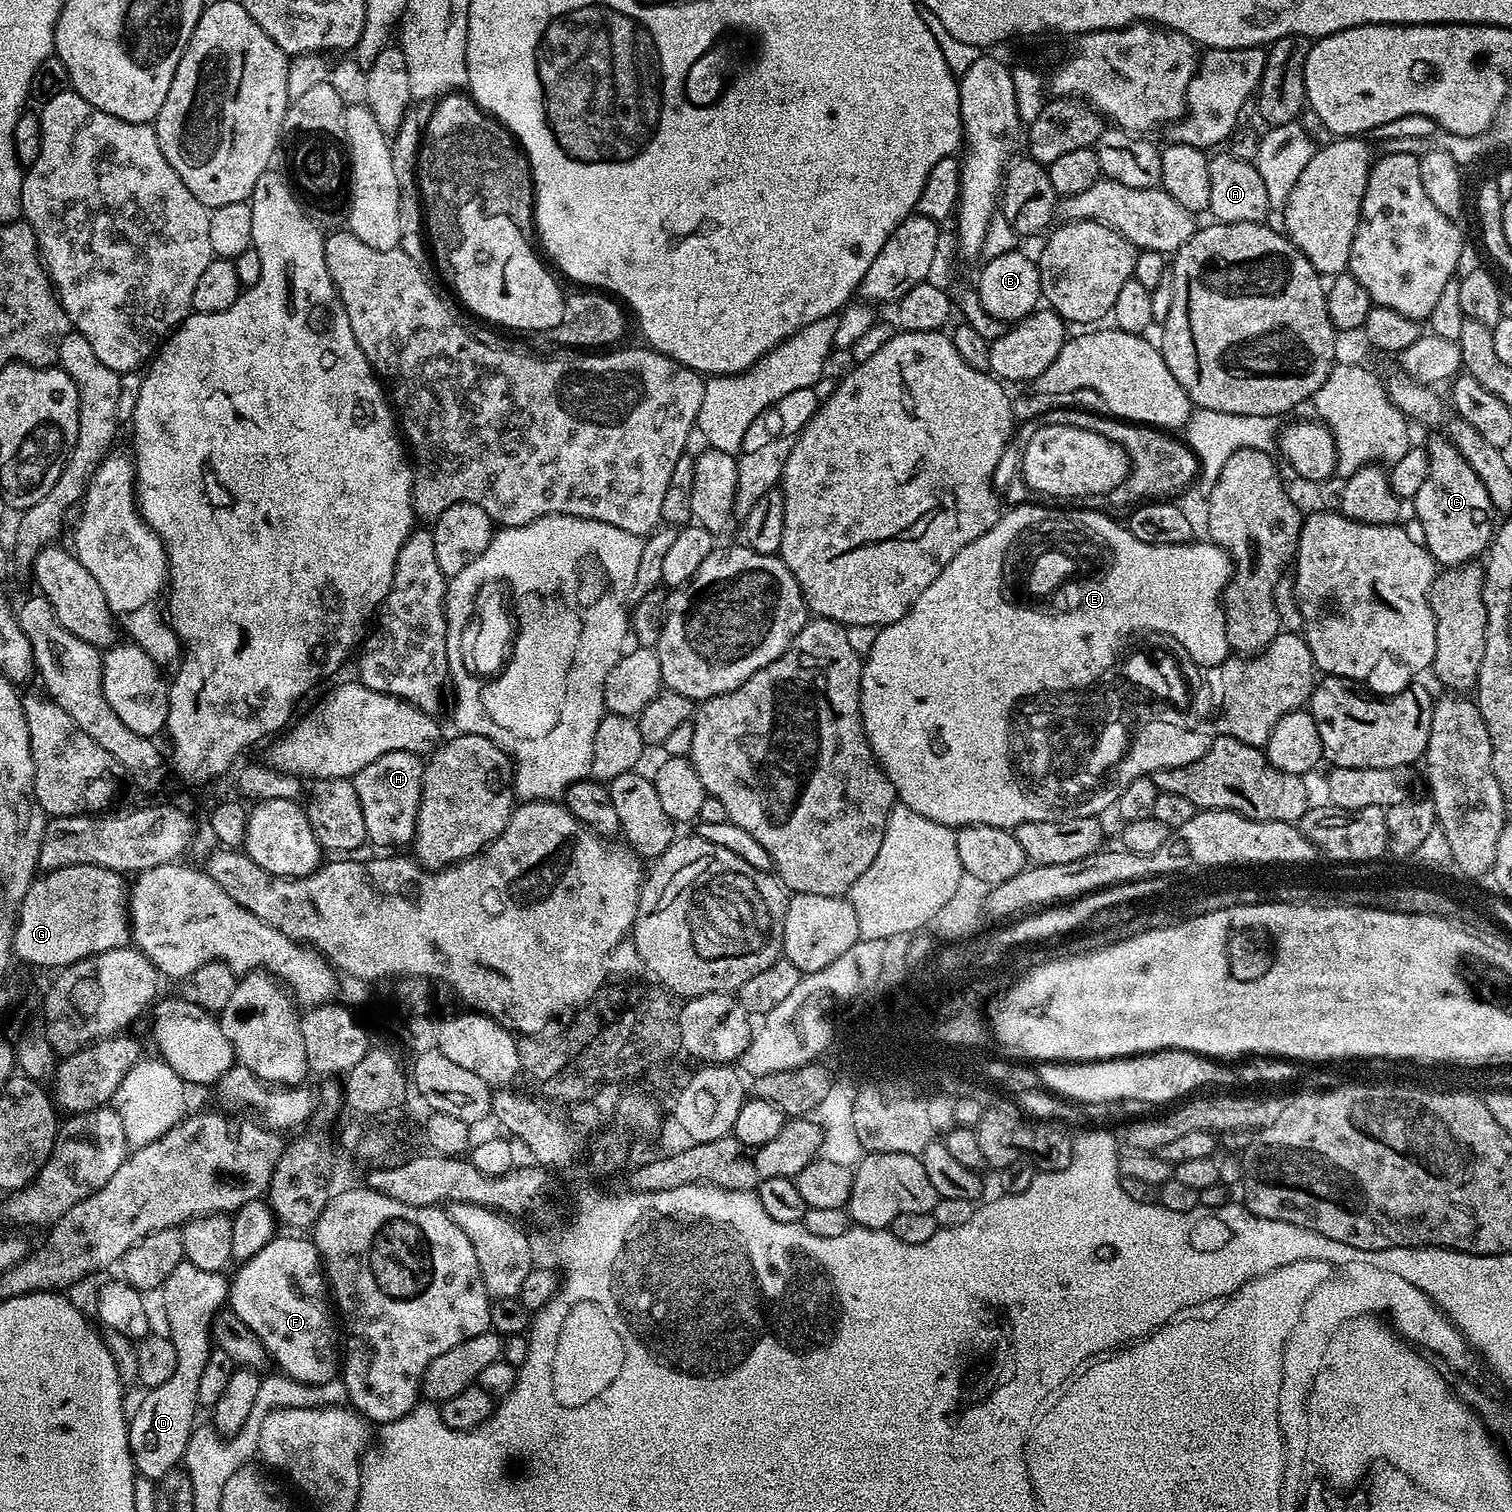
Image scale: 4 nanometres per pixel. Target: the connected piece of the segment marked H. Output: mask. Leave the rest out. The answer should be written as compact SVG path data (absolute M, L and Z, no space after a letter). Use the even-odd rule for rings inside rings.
M391 752L382 754L382 758L370 762L370 766L351 777L371 843L381 844L384 850L395 849L392 848L395 844L413 843L424 781L424 765L425 761L415 752Z

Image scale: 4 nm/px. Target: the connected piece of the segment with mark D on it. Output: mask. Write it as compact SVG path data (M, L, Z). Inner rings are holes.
M187 1262L174 1266L174 1274L170 1274L164 1283L164 1316L168 1319L166 1332L174 1350L178 1350L178 1366L174 1366L174 1374L167 1382L162 1382L162 1386L143 1393L136 1413L131 1413L128 1422L128 1448L132 1452L132 1463L136 1465L137 1473L150 1481L161 1480L183 1461L186 1454L186 1446L197 1423L196 1408L200 1404L198 1381L202 1378L202 1370L206 1370L212 1319L225 1307L229 1283L224 1272L198 1270L198 1266Z

